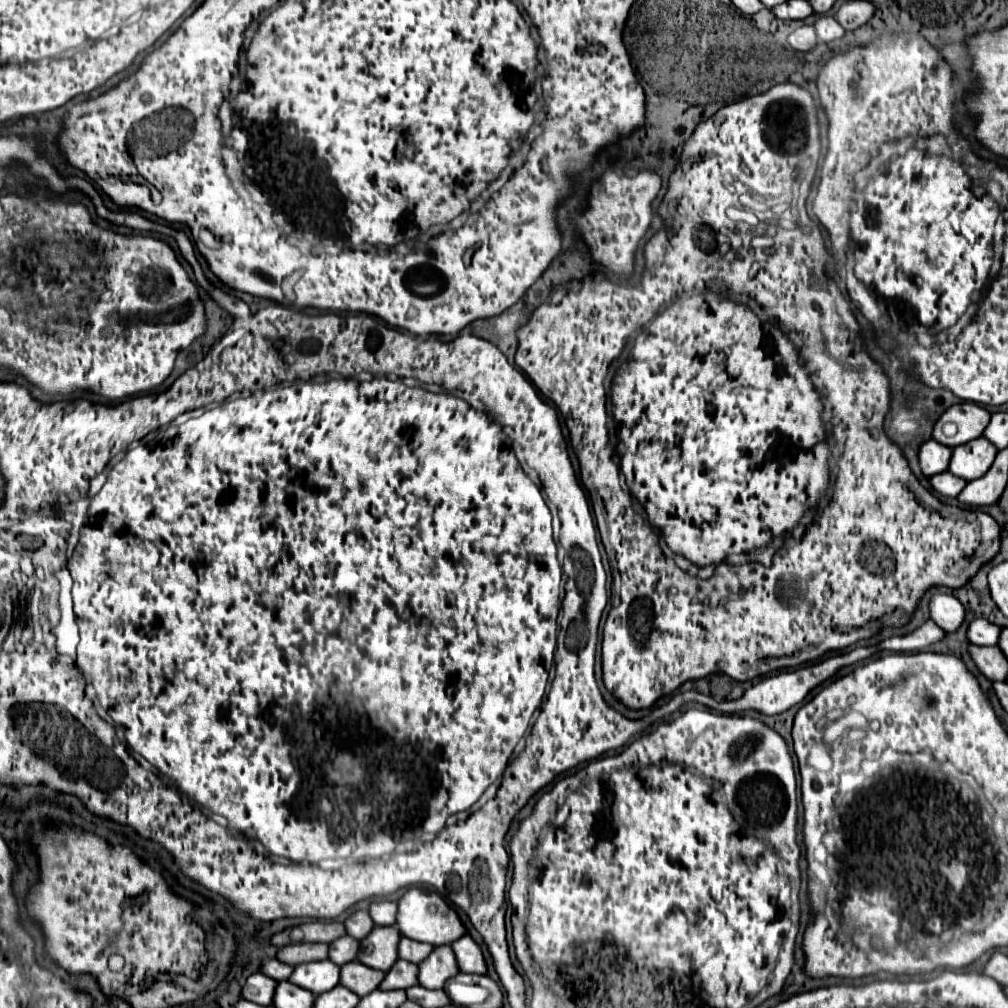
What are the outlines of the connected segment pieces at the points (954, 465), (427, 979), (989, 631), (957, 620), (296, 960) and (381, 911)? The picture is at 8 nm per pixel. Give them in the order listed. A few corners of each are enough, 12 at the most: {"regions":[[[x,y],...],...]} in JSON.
{"regions":[[[986,437],[952,449],[948,471],[974,481],[998,449]],[[450,945],[418,963],[418,983],[442,989],[458,965]],[[972,619],[966,637],[974,645],[996,645],[1000,627]],[[934,593],[930,619],[946,633],[964,621],[964,607],[954,595]],[[292,943],[276,959],[288,965],[322,961],[326,943]],[[374,901],[368,915],[376,925],[394,925],[396,903]]]}

